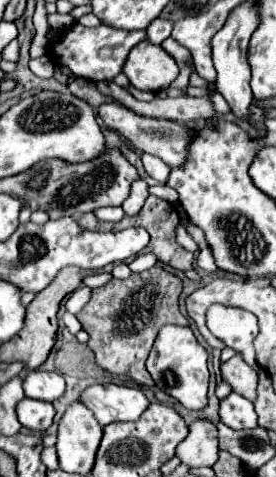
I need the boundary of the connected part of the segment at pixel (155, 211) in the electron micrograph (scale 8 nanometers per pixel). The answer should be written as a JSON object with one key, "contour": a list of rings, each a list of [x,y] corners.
{"contour":[[[152,195],[146,199],[142,211],[136,217],[124,217],[120,223],[106,223],[106,227],[104,227],[104,223],[94,213],[84,213],[80,217],[80,225],[84,229],[94,229],[94,231],[98,231],[98,229],[120,231],[120,229],[128,229],[128,227],[144,227],[150,233],[150,237],[152,237],[146,251],[154,253],[158,257],[158,261],[162,261],[162,263],[166,263],[166,265],[170,265],[170,267],[174,267],[178,271],[188,271],[188,269],[192,269],[194,253],[190,253],[190,251],[186,251],[184,247],[178,245],[178,241],[176,241],[176,227],[178,227],[178,223],[180,223],[180,213],[176,211],[176,207],[172,203],[168,203],[168,201],[164,201],[160,197],[152,197]]]}

